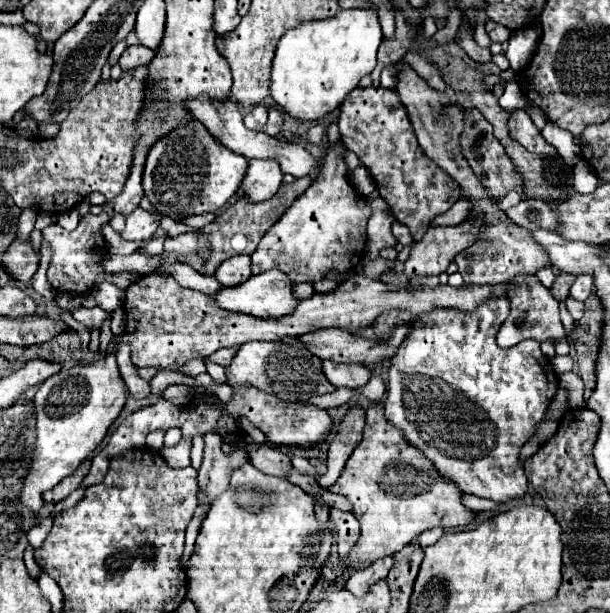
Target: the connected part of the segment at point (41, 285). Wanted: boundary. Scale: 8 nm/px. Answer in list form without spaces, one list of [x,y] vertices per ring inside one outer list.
[[[39,266],[39,270],[37,270],[37,272],[35,272],[35,276],[31,278],[31,288],[33,288],[37,294],[41,294],[43,298],[53,300],[53,298],[56,297],[57,291],[53,290],[53,288],[49,286],[47,276],[45,276],[45,270],[47,270],[47,268]]]

